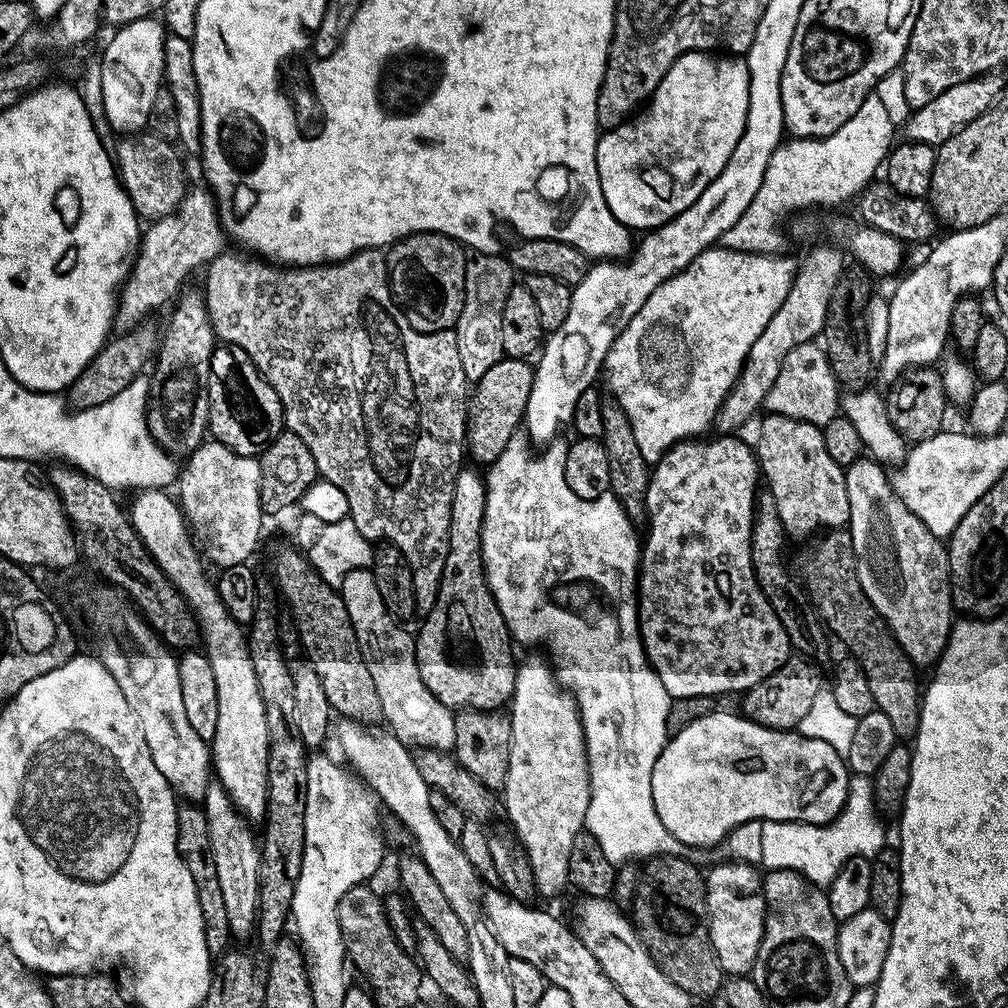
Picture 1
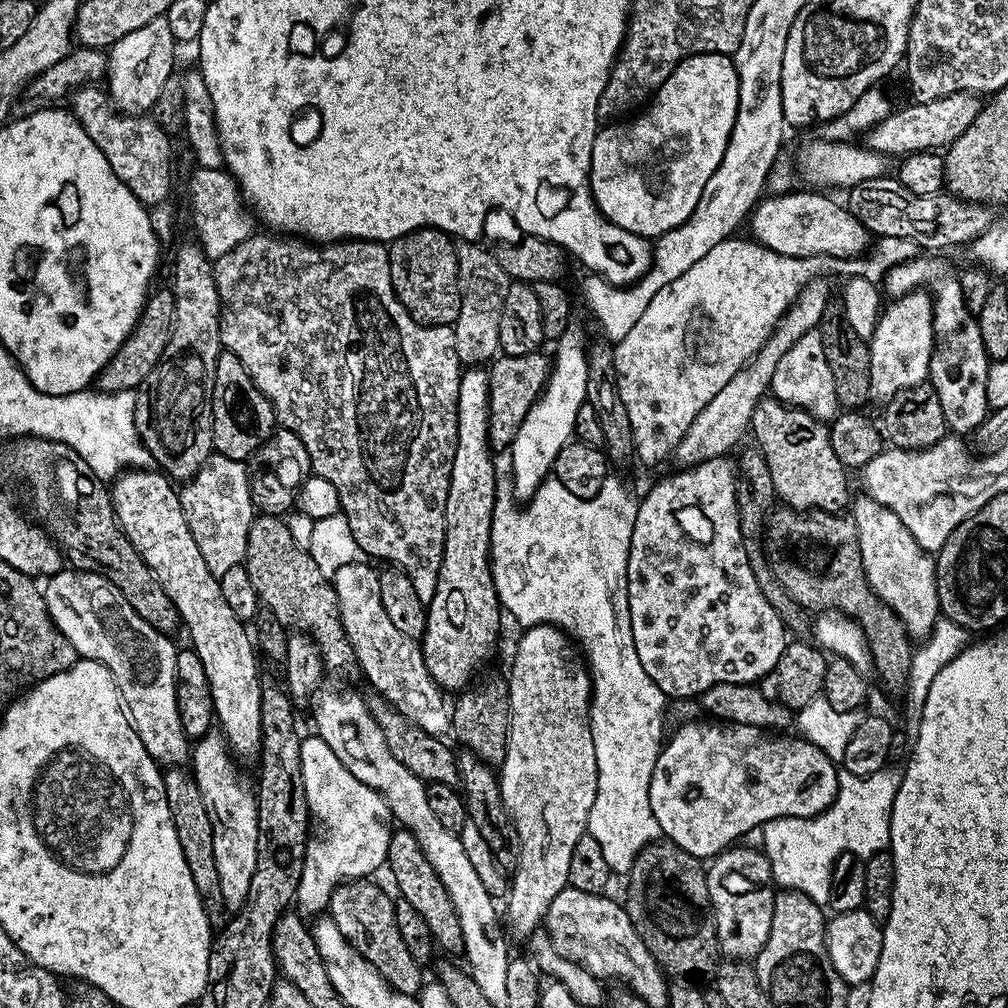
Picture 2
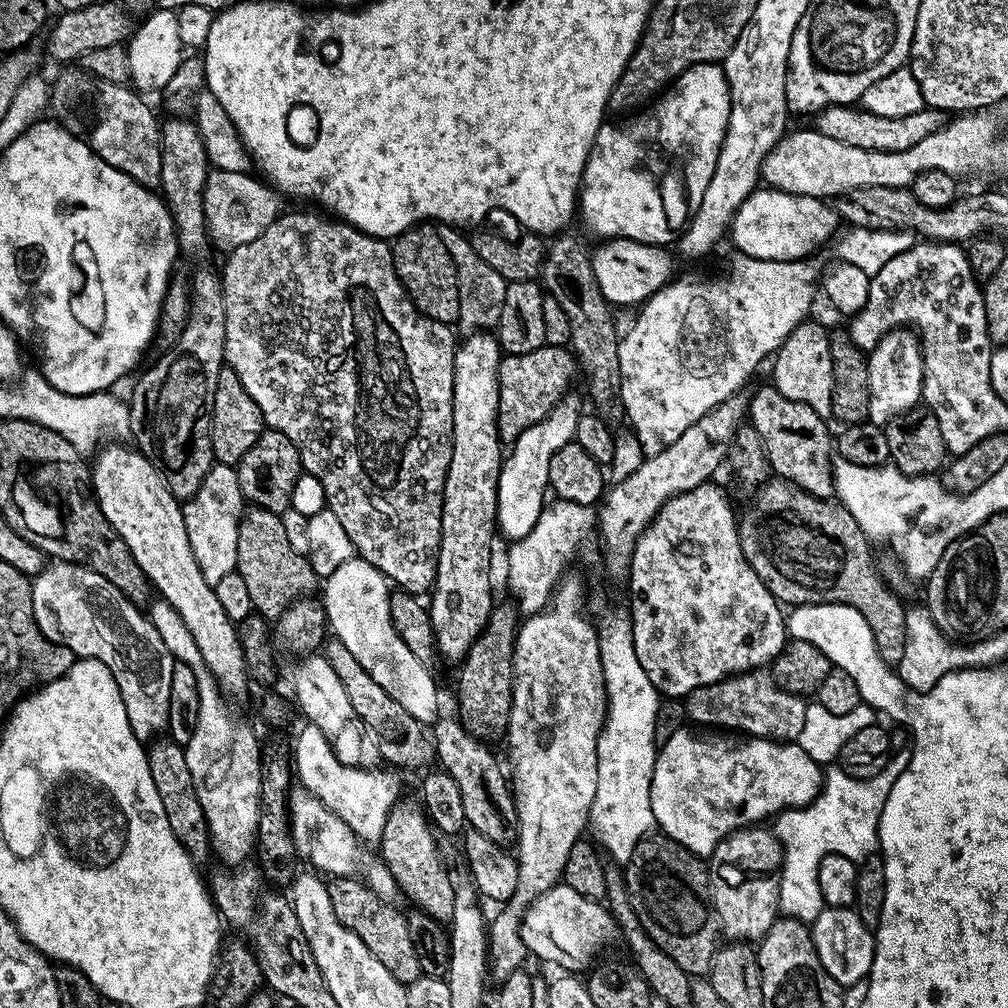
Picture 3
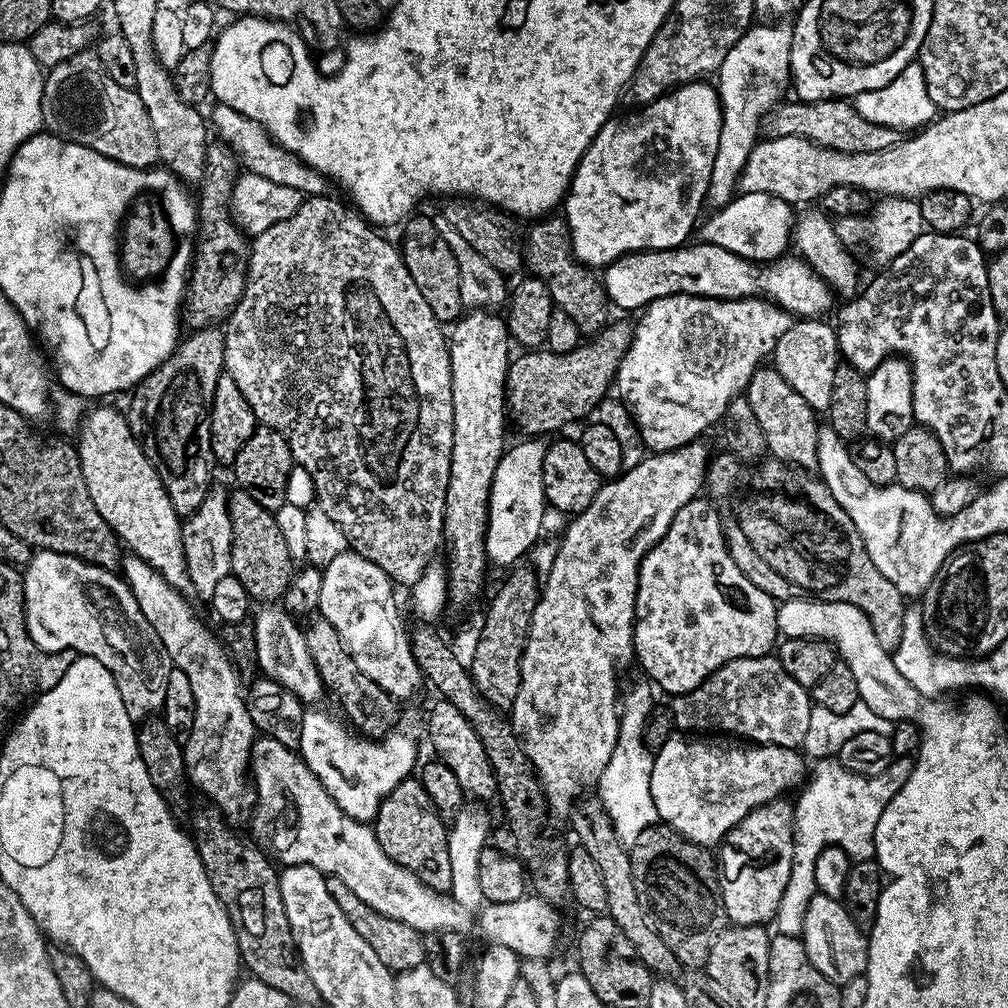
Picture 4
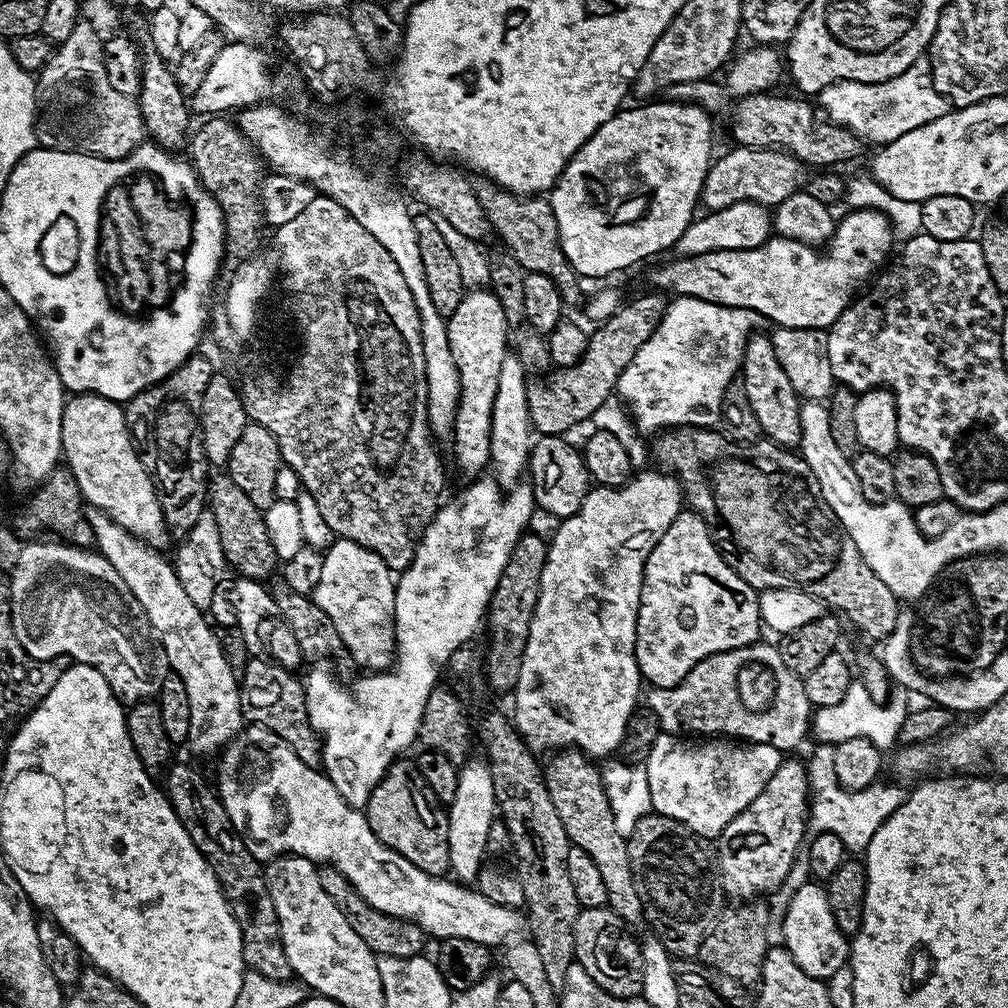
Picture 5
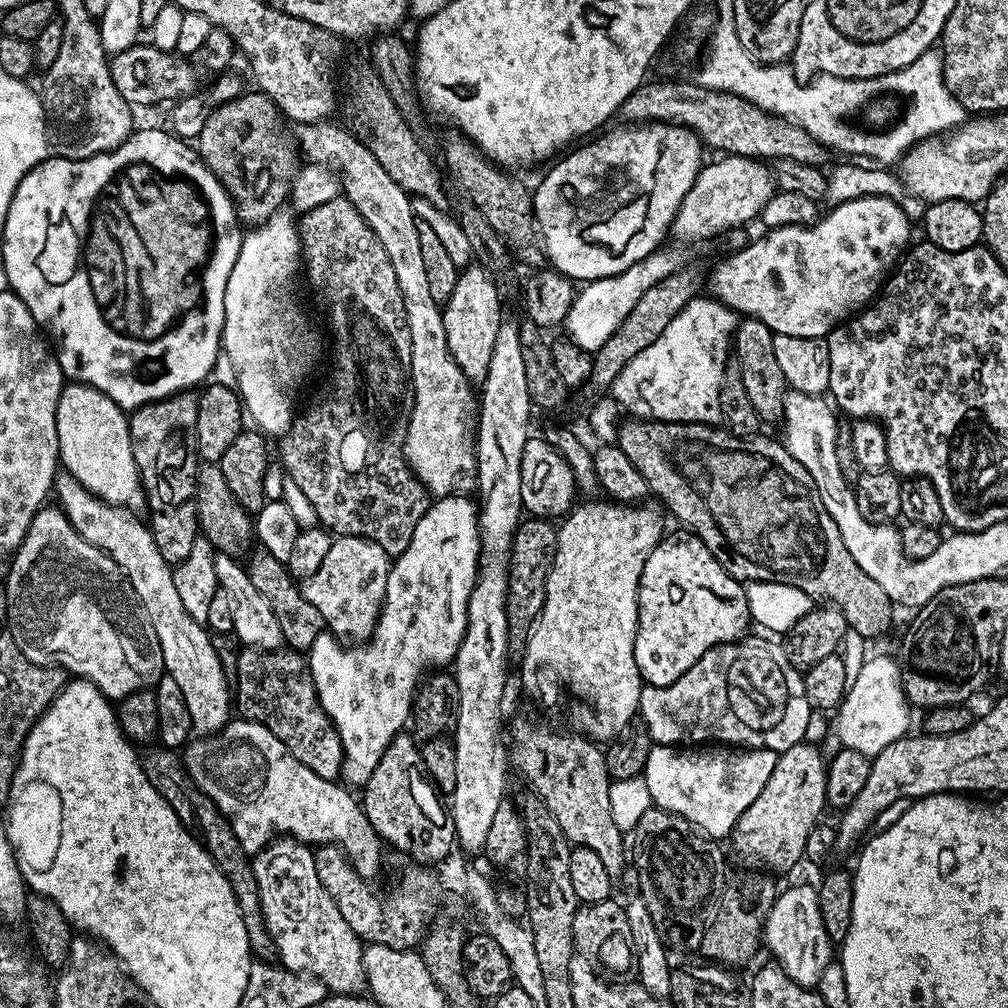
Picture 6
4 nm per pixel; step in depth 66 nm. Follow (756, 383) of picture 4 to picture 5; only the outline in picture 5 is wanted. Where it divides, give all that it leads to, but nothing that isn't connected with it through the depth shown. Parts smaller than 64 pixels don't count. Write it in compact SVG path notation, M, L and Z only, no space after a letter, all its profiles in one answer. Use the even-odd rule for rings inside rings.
M753 334L749 336L744 347L744 362L740 366L739 375L750 397L750 407L760 423L760 431L773 444L791 449L800 443L800 410L801 397L797 396L794 386L790 386L790 378L786 378L786 370L782 370L782 362L778 362L778 354L774 354L774 342L771 335Z

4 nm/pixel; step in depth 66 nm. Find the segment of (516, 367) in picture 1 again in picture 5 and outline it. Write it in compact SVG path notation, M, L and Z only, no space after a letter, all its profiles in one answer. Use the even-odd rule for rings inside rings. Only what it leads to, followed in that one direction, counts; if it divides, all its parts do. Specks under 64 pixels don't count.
M651 290L637 300L625 303L614 316L603 321L595 333L589 335L584 357L569 368L549 371L545 380L536 378L528 386L528 413L533 429L540 436L564 436L575 424L588 420L616 392L618 378L622 370L634 362L634 354L642 350L642 342L654 334L654 330L664 317L666 300L659 291Z

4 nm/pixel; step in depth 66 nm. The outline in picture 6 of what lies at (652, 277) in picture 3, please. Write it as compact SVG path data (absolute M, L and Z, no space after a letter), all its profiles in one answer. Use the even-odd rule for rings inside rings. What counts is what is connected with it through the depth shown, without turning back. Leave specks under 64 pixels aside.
M887 196L858 197L828 209L811 226L790 224L772 228L765 231L768 233L761 240L752 240L733 251L733 256L726 257L713 272L711 269L711 295L741 317L766 322L777 336L790 334L815 340L827 337L833 328L849 319L850 314L859 313L881 291L886 277L905 255L914 226L896 201Z

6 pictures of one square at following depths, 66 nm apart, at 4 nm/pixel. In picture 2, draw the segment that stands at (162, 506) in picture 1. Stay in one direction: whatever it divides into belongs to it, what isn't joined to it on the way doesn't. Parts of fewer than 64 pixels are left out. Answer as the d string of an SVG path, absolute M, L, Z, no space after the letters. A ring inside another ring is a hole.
M128 470L115 477L111 485L112 508L116 511L116 520L120 529L126 534L128 541L138 550L138 554L150 566L150 570L158 578L158 582L169 595L170 601L177 608L183 631L188 631L192 639L191 651L202 658L202 666L206 670L206 678L210 682L212 710L215 723L227 742L233 756L241 761L255 761L260 755L260 681L262 673L256 669L257 649L253 637L246 629L245 621L230 610L226 597L222 595L219 576L210 574L206 561L198 551L198 542L194 542L194 534L190 534L190 526L186 526L186 514L182 514L180 493L173 481L156 470Z

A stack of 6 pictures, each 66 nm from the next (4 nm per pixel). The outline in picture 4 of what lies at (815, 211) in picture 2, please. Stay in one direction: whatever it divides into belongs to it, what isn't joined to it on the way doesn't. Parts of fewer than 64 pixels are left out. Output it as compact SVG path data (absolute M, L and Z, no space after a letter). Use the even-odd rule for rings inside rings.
M761 191L739 193L730 203L711 214L699 227L699 239L703 243L721 246L753 263L771 263L781 258L787 251L786 246L791 243L796 212L793 205L777 196L762 194Z

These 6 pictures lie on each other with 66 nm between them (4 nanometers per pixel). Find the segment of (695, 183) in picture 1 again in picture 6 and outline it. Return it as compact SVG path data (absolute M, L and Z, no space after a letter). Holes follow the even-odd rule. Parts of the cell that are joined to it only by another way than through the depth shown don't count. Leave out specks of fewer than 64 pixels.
M649 122L647 124L620 127L624 128L616 128L613 132L605 131L600 134L605 134L605 136L597 135L589 142L583 143L586 145L582 148L573 147L567 154L561 155L551 165L553 168L541 178L540 185L534 188L532 192L532 214L538 229L538 240L542 245L543 255L551 267L555 268L563 276L570 277L574 282L589 282L591 280L604 279L607 276L622 274L628 267L634 266L636 262L640 262L651 252L660 248L665 243L664 235L666 237L669 235L674 218L682 206L682 200L686 198L686 194L690 194L690 186L694 186L694 178L699 174L702 167L702 159L700 160L702 141L692 129L686 128L682 124Z

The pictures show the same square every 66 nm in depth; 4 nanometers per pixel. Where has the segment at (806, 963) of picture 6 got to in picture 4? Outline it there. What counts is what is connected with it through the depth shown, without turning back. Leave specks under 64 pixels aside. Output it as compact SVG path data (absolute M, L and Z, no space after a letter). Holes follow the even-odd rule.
M815 894L805 908L802 933L804 949L814 966L826 979L843 986L856 975L865 975L868 967L868 938L858 930L854 919L840 900Z

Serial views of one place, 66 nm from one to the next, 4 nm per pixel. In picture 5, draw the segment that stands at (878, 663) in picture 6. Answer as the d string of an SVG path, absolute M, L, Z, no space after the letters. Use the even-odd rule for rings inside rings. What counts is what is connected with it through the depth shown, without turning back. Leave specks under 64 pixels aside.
M857 683L849 690L846 700L838 706L826 706L815 709L812 716L812 734L815 741L823 744L838 745L850 738L865 736L881 750L888 750L897 743L896 738L902 722L909 714L909 697L903 689L895 689L887 702L881 703L868 693L863 683Z

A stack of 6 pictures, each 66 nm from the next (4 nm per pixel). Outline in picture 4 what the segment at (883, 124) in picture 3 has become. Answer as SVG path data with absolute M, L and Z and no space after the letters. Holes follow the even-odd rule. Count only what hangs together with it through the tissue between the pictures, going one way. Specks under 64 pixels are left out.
M833 98L831 100L798 100L793 99L792 104L789 102L781 102L772 109L770 115L767 117L766 124L767 127L772 127L770 130L772 136L797 136L798 138L806 138L810 142L814 142L818 146L826 146L827 148L833 148L839 152L849 152L850 154L862 154L863 152L873 152L874 150L886 150L890 146L894 146L902 139L902 132L896 128L891 128L890 126L878 125L875 122L868 122L866 118L862 118L862 115L858 113L855 105L844 98Z

